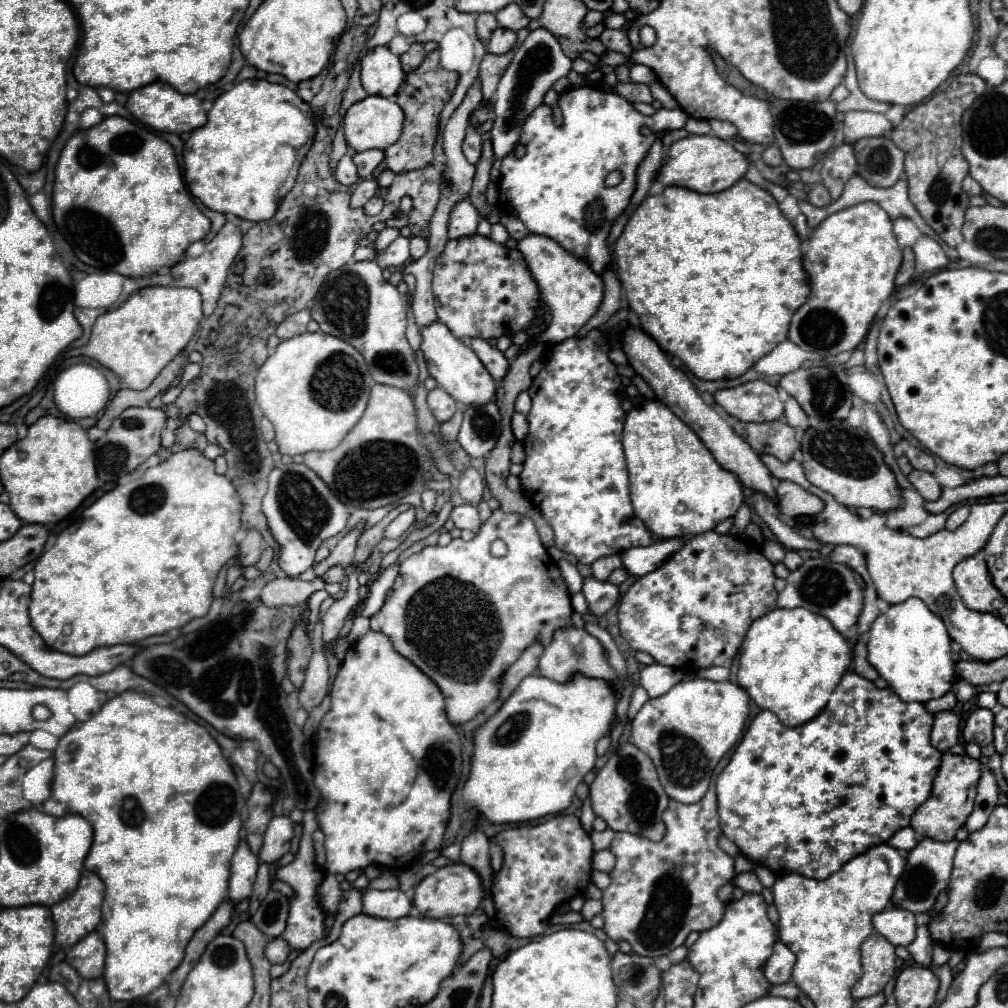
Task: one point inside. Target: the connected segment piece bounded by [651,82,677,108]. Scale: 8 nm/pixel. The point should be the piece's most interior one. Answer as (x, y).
(659, 93)

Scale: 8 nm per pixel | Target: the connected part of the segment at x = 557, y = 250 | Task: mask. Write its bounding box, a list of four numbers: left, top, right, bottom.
[519,234,603,344]

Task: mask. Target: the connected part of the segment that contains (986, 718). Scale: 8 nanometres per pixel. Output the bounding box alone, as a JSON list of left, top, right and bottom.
[963,708,993,746]

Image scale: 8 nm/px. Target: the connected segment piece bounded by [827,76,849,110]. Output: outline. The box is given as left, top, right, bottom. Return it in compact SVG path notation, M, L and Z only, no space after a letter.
M843 76L843 80L841 80L841 84L833 88L833 92L831 92L831 96L829 96L827 100L831 100L831 102L835 102L835 110L837 110L837 104L839 104L839 102L843 102L843 100L845 100L847 96L849 96L849 90L847 90L847 86L845 86L845 76Z

